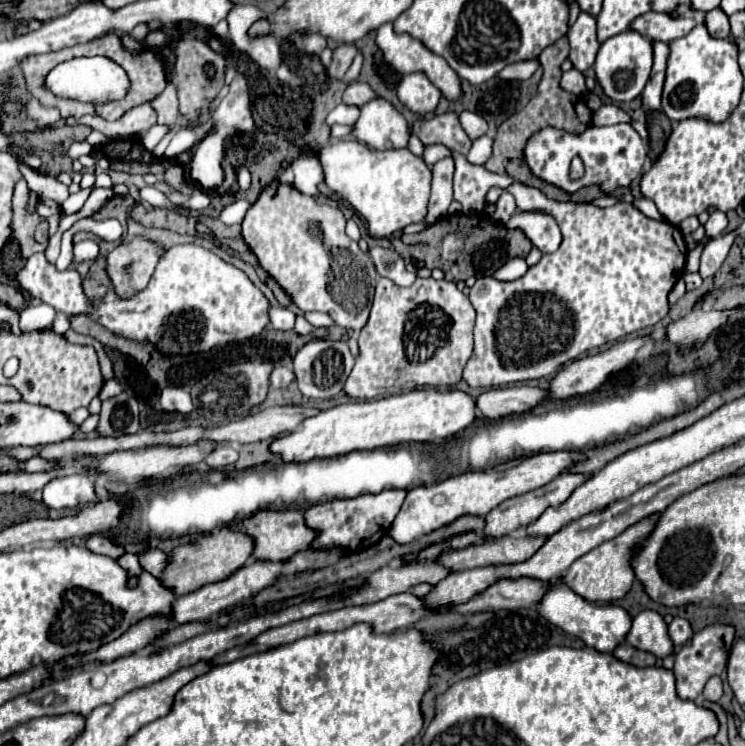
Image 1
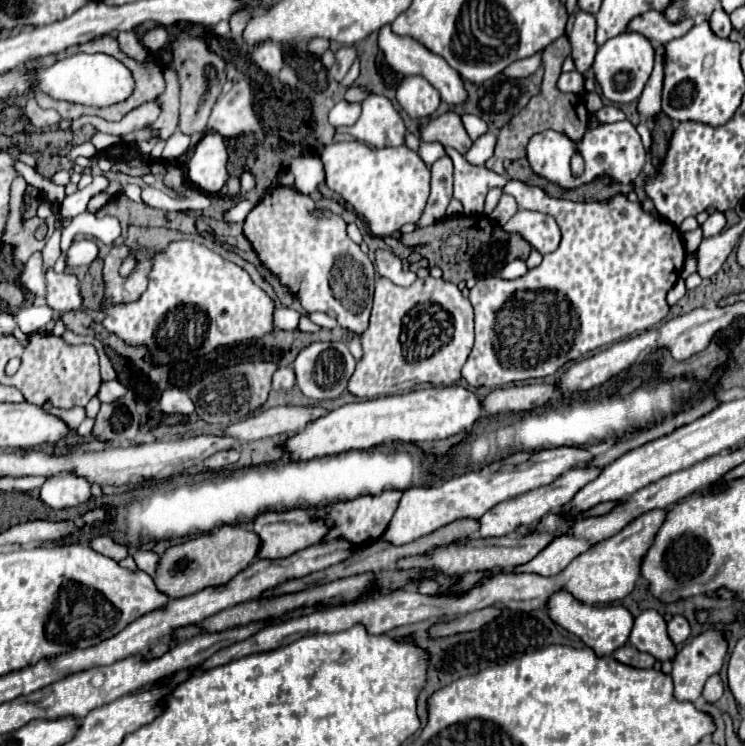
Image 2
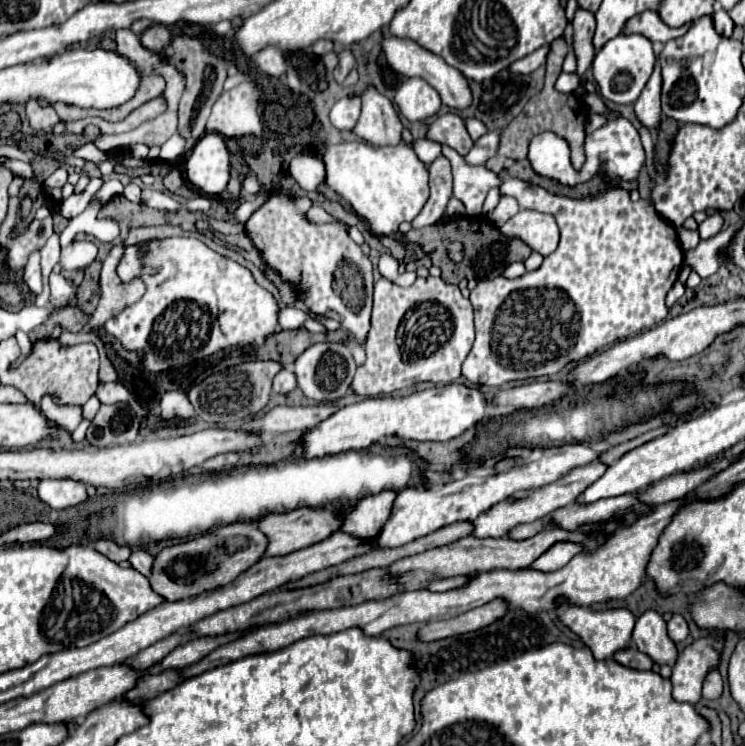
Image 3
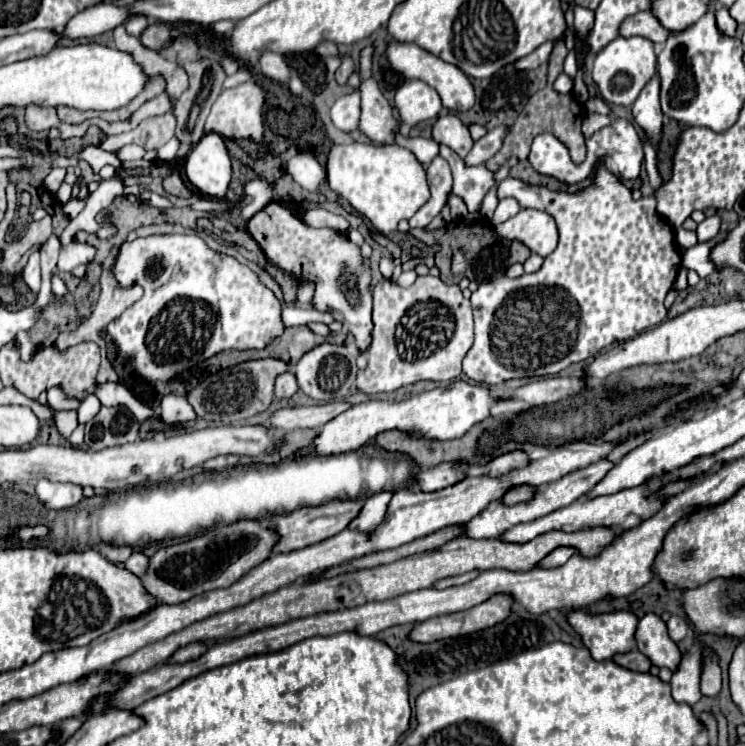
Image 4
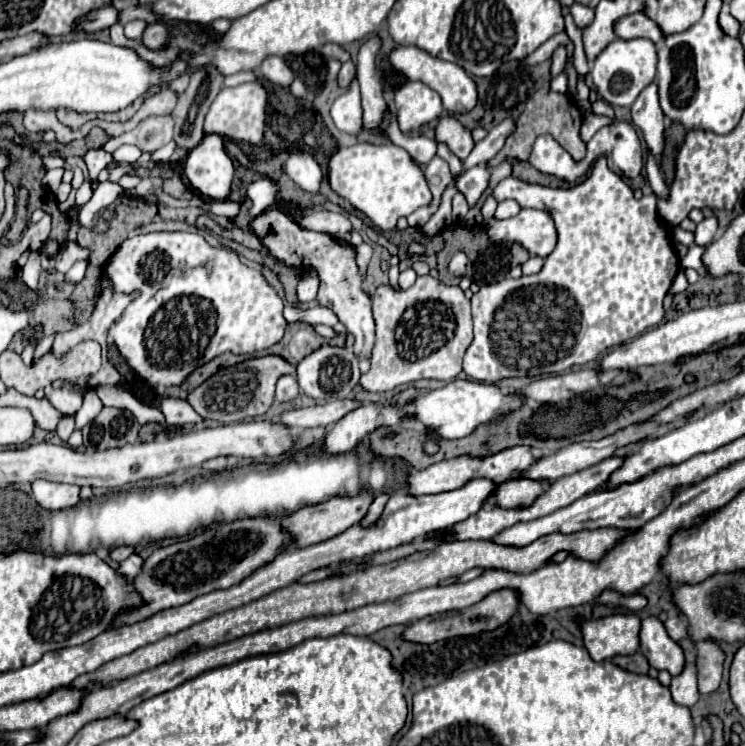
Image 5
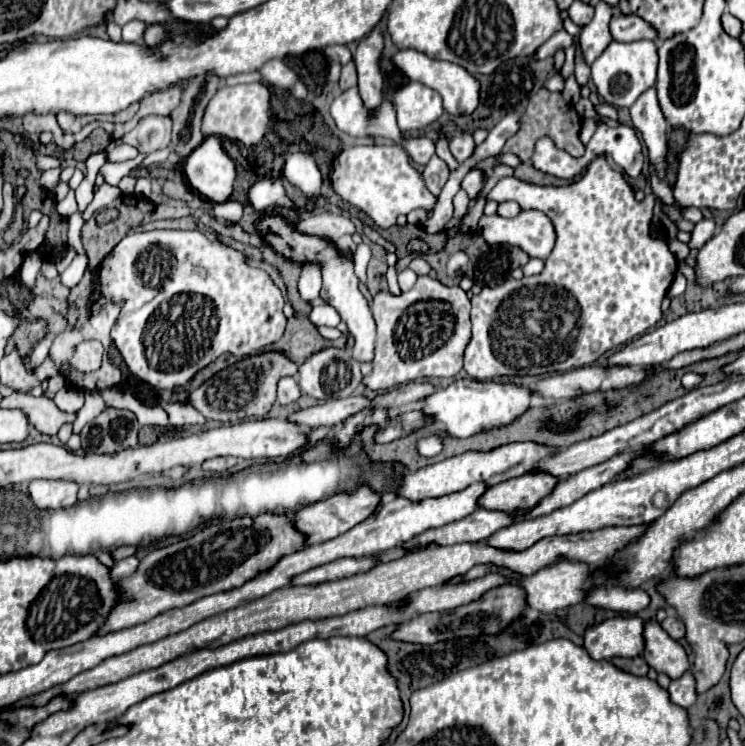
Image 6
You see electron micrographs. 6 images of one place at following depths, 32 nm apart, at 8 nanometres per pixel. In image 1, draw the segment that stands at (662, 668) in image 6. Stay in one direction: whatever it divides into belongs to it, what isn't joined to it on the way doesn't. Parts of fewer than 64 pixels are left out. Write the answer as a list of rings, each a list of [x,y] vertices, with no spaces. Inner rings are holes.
[[[642,610],[638,616],[632,618],[632,628],[626,634],[626,642],[634,648],[652,652],[658,658],[664,658],[674,652],[666,622],[658,612],[652,610]]]

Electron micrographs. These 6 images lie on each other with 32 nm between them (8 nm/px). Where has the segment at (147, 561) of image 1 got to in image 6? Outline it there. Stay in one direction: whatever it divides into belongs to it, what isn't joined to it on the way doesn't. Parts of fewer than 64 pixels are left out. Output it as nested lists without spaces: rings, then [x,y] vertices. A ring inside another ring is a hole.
[[[136,556],[124,558],[124,560],[116,562],[116,566],[112,568],[112,576],[116,576],[116,578],[130,578],[130,576],[136,574],[138,564],[140,564],[140,560]]]

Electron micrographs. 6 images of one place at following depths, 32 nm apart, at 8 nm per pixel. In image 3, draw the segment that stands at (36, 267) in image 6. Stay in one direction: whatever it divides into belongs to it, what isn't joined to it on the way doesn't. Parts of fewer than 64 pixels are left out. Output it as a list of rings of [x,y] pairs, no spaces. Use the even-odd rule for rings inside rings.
[[[33,253],[29,259],[28,264],[24,266],[23,281],[34,294],[42,292],[44,280],[42,280],[42,272],[40,272],[40,255]]]

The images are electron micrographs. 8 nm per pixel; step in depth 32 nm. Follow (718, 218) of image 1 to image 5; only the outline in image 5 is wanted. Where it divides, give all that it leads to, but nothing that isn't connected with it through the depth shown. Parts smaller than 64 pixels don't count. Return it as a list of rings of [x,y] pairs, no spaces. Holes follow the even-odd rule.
[[[712,216],[712,218],[704,218],[696,230],[694,230],[694,236],[696,236],[696,244],[710,244],[718,234],[718,218]]]

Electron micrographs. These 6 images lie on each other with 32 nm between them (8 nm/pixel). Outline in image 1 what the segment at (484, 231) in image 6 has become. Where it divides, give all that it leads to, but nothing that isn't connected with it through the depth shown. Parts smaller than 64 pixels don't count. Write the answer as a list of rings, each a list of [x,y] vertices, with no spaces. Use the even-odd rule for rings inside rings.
[[[520,212],[506,222],[506,228],[520,228],[530,238],[530,242],[536,248],[540,248],[540,252],[544,252],[544,254],[556,252],[562,242],[560,228],[558,228],[556,220],[548,214]]]

